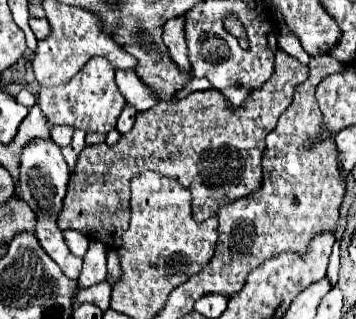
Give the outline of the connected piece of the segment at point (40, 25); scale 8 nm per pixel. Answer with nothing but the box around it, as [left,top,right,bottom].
[30,17,50,39]

